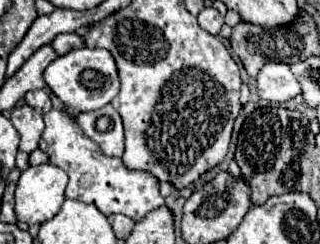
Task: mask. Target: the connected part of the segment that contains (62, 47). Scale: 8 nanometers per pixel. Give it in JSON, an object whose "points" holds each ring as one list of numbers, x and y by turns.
{"points":[[71,32,71,34,59,34,51,42,51,46,55,46,55,50,57,50,59,56,63,56,63,54,67,54,73,48,83,48,85,46,85,40,83,40,83,36,75,34,75,32]]}

